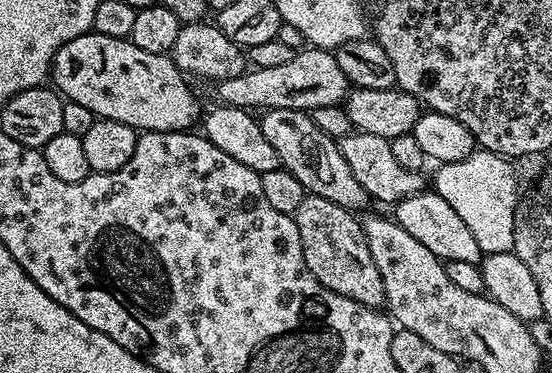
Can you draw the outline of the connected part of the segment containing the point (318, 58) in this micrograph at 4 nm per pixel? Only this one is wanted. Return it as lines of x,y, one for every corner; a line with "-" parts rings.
307,46
295,51
285,66
268,66
244,71
239,77
217,81
218,100
233,108
265,110
283,108
310,113
320,106
336,106
345,101
352,85
340,70
340,65
329,48

